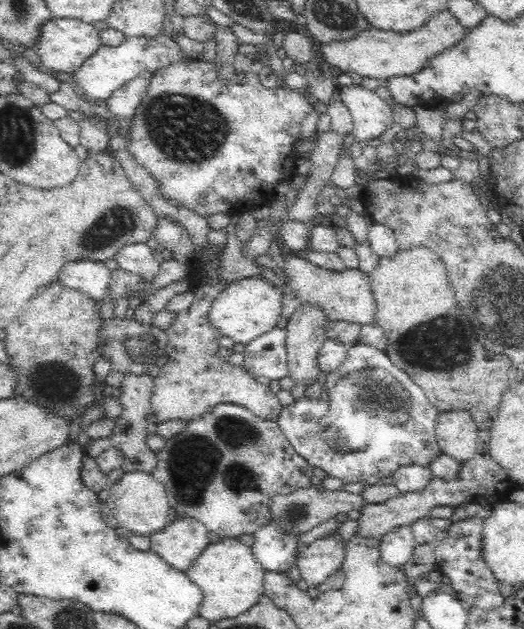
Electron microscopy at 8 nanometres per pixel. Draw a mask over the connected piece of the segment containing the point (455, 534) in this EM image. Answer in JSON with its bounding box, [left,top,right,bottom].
[434,515,504,608]

